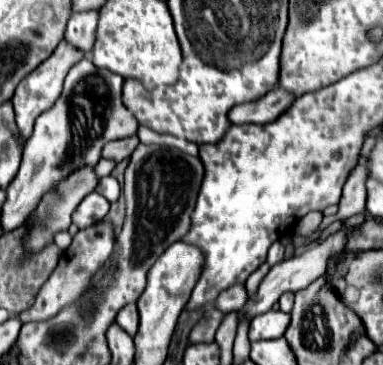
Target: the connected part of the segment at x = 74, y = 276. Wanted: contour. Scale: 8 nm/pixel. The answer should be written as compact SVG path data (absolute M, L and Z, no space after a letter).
M100 221L88 229L82 229L74 235L72 245L62 253L54 273L50 275L50 279L42 285L36 303L24 311L22 315L18 315L18 319L22 323L28 321L44 321L48 317L54 317L64 305L70 305L78 299L78 293L82 293L82 289L86 289L86 281L90 281L90 277L94 277L94 273L98 273L98 269L102 269L102 265L110 259L112 249L114 249L114 227L110 221Z

